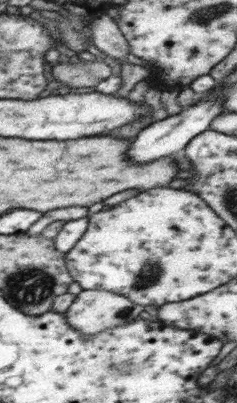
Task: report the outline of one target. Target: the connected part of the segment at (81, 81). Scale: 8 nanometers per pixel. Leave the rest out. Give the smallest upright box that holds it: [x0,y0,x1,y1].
[51,60,110,87]

